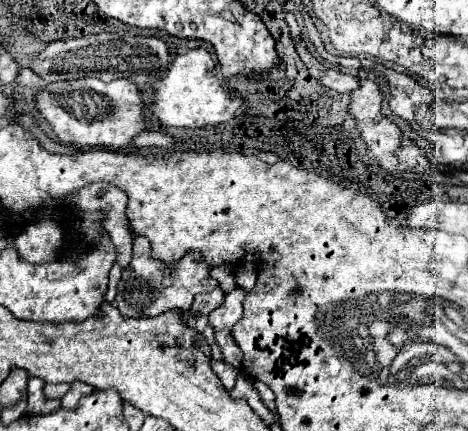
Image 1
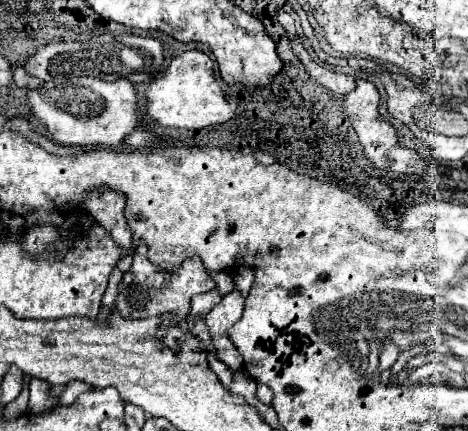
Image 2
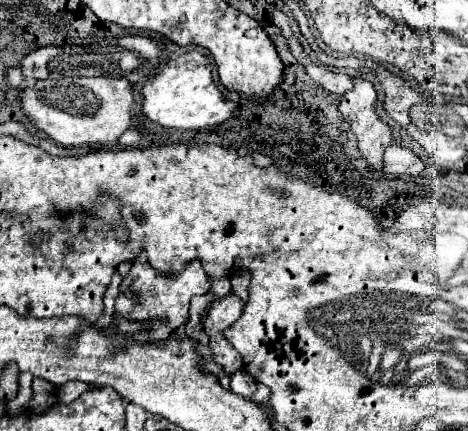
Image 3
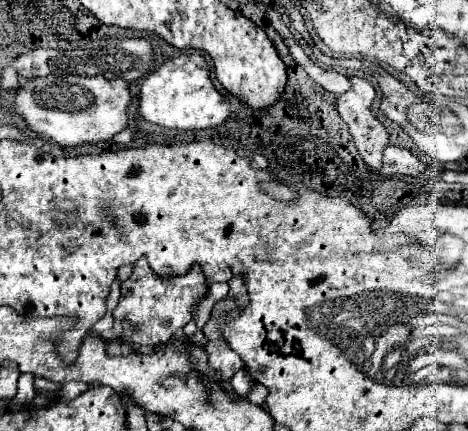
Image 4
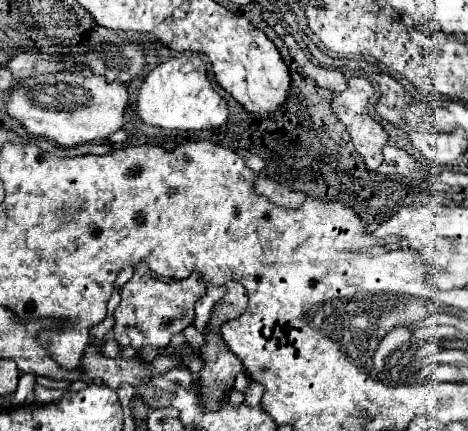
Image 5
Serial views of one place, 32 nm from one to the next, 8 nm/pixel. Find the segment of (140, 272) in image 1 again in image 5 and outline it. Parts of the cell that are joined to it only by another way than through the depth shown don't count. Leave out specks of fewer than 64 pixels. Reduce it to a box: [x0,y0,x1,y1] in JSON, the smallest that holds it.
[114,264,206,348]

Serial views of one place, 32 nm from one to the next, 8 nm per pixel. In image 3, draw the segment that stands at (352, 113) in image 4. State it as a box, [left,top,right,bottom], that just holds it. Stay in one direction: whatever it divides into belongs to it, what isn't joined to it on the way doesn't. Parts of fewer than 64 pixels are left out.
[338,78,392,170]

